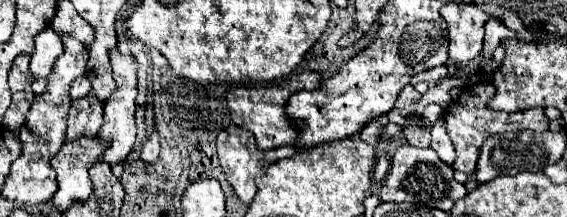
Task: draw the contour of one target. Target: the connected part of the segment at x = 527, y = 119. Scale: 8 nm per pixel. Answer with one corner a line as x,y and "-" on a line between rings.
478,81
478,85
468,85
462,89
462,93
444,109
442,117
446,121
446,131
456,147
456,163
454,163
454,169
458,171
464,171
466,175
472,175
474,169
476,169
476,161
478,161
478,153
480,153
480,147
482,143
490,137
490,135
496,135
496,133
504,133
504,131
524,131
524,129
530,129
530,131
536,131
536,133
542,133
548,129
548,117
544,115
544,109
542,107
534,107
534,109
528,109
528,111
516,111
516,113
506,113
506,111
490,111
486,107
486,103
492,99
494,95
494,85
488,83
488,81

